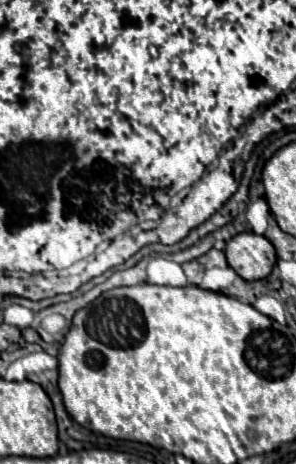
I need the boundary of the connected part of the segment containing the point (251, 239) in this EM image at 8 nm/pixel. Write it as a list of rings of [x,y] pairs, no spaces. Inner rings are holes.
[[[244,231],[228,239],[224,255],[228,265],[246,281],[268,277],[278,259],[274,245],[270,245],[266,237],[252,231]]]

